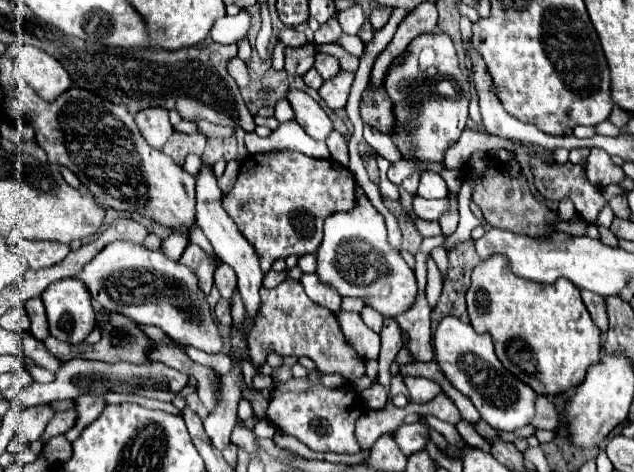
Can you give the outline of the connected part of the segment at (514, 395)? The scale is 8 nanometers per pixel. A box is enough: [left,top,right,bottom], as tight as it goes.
[433,316,535,430]

